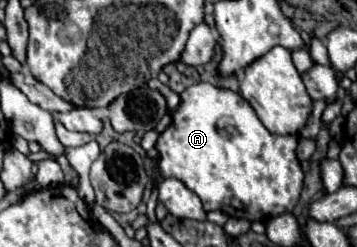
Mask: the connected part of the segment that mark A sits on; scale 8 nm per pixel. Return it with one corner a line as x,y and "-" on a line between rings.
194,83
180,93
180,103
172,115
172,121
156,141
158,157
154,161
152,187
160,187
164,179
176,177
200,197
206,213
222,211
230,217
266,221
292,211
294,205
298,203
304,173
300,169
296,147
298,133
294,135
270,133
258,119
256,111
240,93
216,87
212,83

